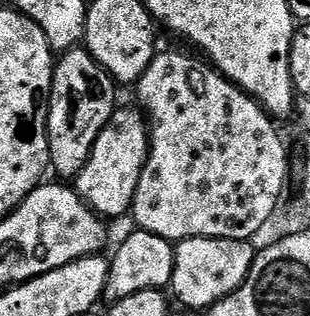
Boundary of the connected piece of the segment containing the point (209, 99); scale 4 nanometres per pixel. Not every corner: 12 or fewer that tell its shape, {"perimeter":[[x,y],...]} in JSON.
{"perimeter":[[156,53],[129,214],[172,244],[245,242],[287,146],[214,66]]}

